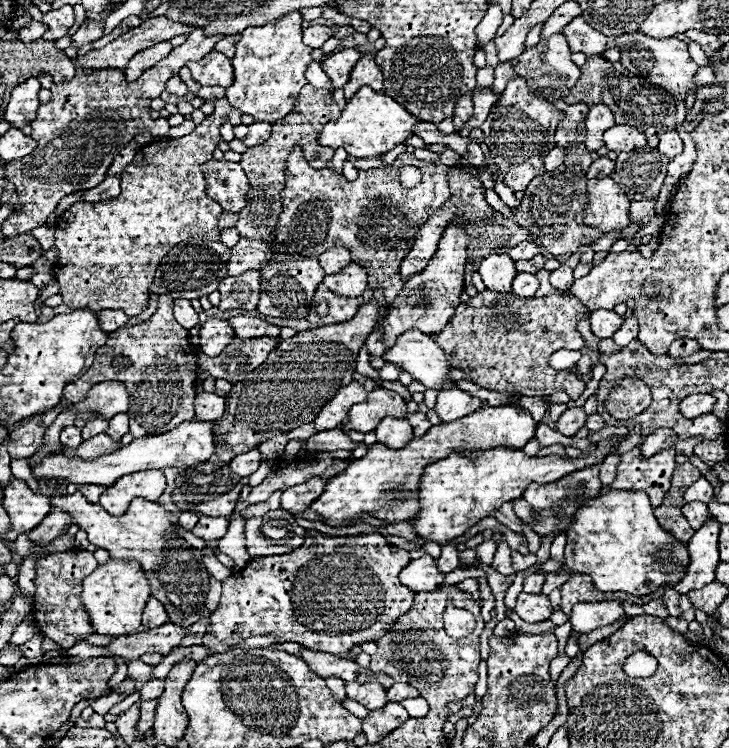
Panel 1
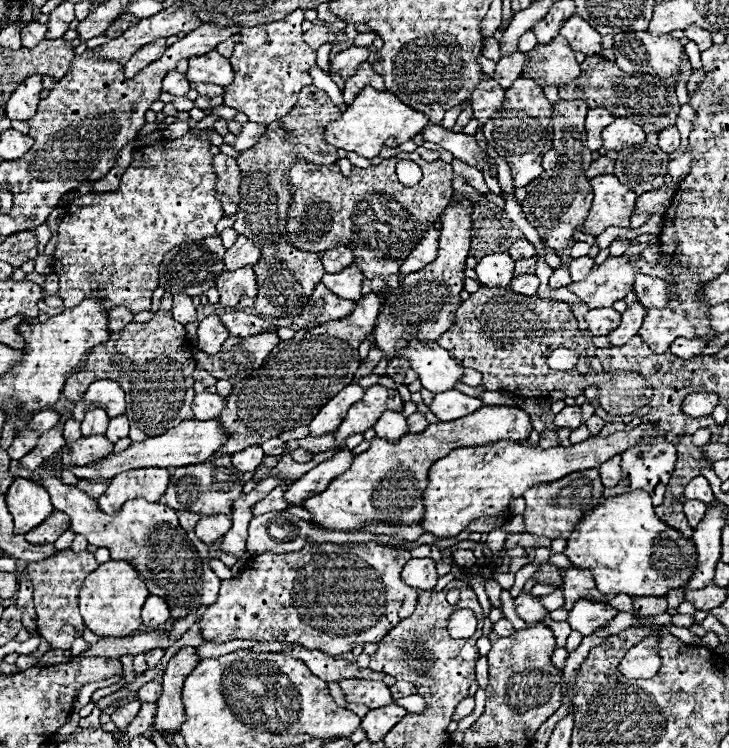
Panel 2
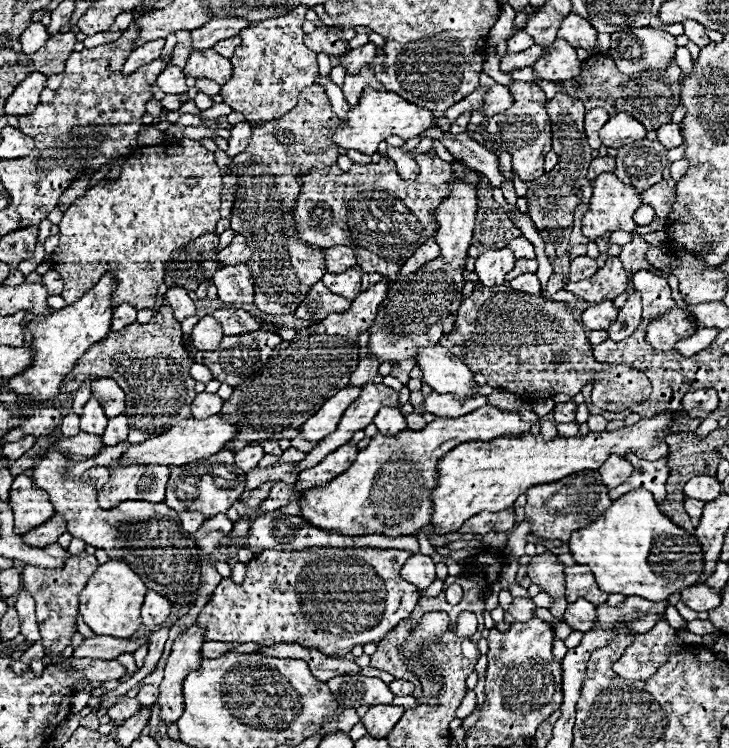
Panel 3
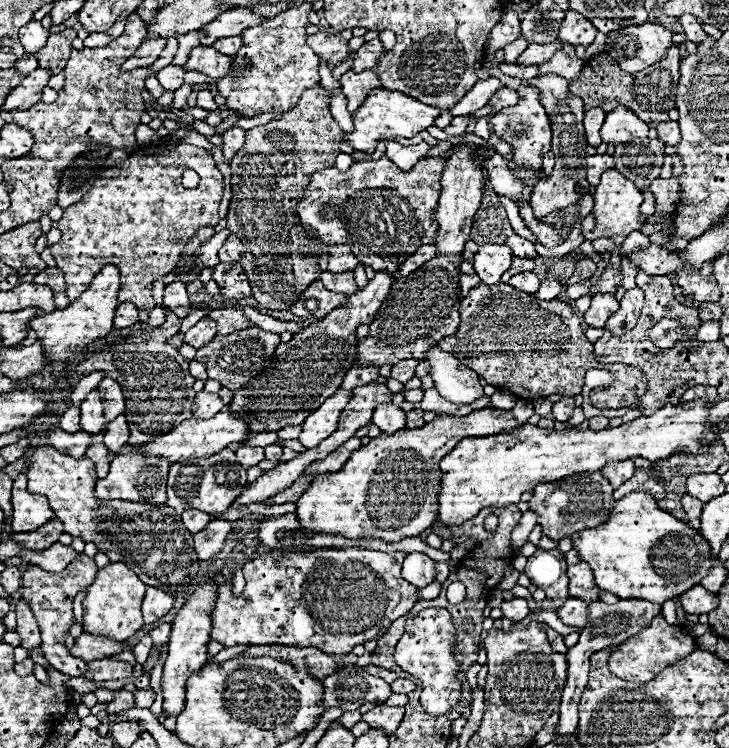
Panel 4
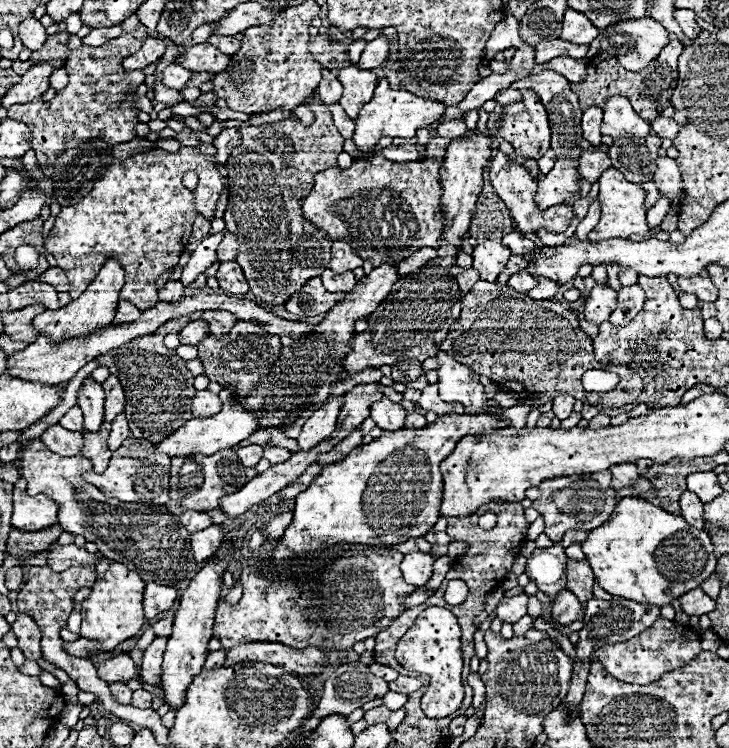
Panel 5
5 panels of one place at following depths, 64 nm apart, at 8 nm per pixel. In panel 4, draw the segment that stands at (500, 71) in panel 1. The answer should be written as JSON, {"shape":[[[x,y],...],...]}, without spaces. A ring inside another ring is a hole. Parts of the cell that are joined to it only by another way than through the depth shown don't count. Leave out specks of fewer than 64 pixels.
{"shape":[[[556,40],[552,44],[530,44],[518,58],[516,58],[516,64],[520,66],[532,66],[532,64],[540,64],[540,62],[546,62],[548,58],[552,58],[552,54],[556,50],[562,48],[562,42]]]}

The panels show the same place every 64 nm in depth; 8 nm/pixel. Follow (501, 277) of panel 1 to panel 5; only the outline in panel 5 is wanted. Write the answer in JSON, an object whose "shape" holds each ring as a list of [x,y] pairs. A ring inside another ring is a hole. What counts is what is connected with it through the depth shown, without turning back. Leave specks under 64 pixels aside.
{"shape":[[[484,240],[480,246],[474,248],[472,256],[474,268],[478,270],[480,278],[486,282],[496,282],[498,274],[506,268],[506,262],[512,254],[500,240]]]}

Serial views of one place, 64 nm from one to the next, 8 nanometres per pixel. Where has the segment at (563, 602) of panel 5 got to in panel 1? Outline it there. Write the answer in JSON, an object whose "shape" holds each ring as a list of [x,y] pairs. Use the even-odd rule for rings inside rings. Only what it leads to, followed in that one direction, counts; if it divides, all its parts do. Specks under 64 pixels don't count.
{"shape":[[[602,600],[602,602],[580,602],[574,606],[570,622],[574,632],[592,632],[596,628],[608,626],[624,616],[620,600]]]}

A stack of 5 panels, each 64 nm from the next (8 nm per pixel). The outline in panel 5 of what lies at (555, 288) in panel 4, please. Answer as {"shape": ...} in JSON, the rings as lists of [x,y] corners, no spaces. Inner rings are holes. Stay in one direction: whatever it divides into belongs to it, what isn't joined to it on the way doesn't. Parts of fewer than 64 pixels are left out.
{"shape":[[[544,280],[544,282],[540,282],[534,290],[530,290],[528,296],[530,296],[532,300],[552,300],[552,298],[558,294],[558,290],[560,290],[560,286],[556,286],[556,282]]]}

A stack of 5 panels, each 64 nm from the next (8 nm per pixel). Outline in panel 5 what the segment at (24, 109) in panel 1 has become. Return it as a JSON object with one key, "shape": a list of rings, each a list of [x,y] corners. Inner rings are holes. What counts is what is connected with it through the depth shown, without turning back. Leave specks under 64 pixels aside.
{"shape":[[[36,64],[32,66],[24,76],[20,84],[14,84],[2,98],[2,106],[16,106],[20,102],[32,102],[40,98],[48,86],[50,86],[50,76],[52,76],[52,66],[50,64]]]}

